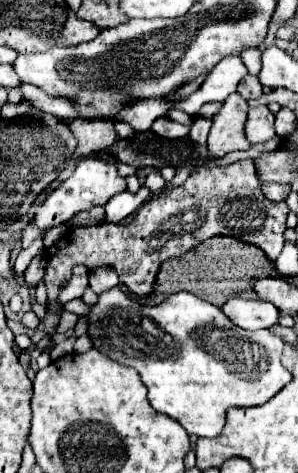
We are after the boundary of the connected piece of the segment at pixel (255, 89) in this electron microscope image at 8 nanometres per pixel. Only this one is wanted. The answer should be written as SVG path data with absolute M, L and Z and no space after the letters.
M246 74L240 84L238 84L238 94L244 98L244 100L256 100L262 96L262 84L256 76L252 74Z

